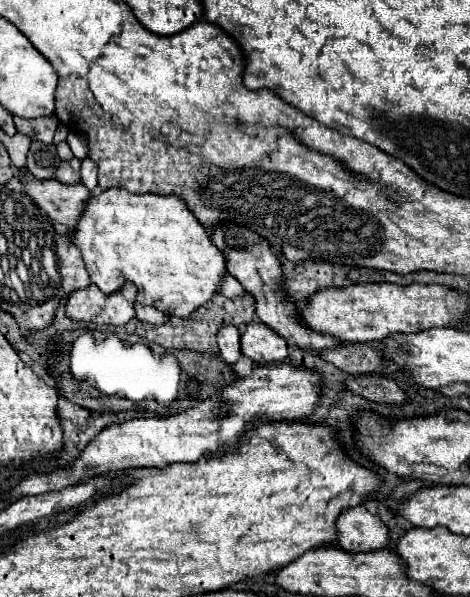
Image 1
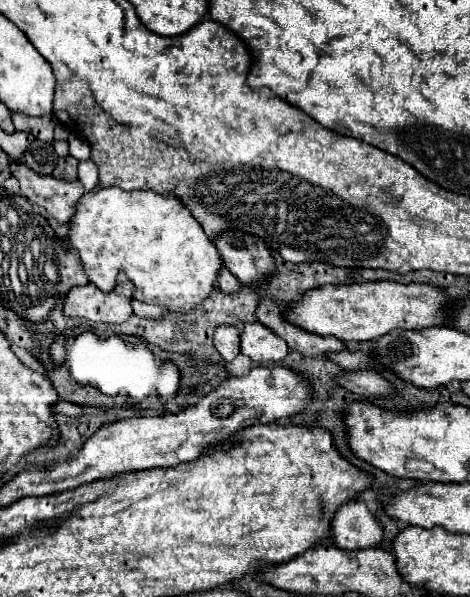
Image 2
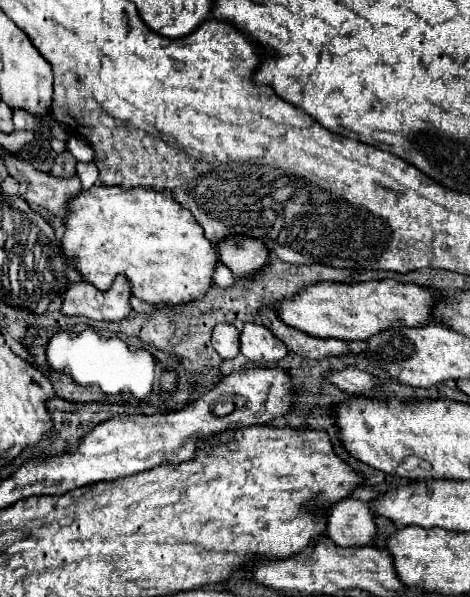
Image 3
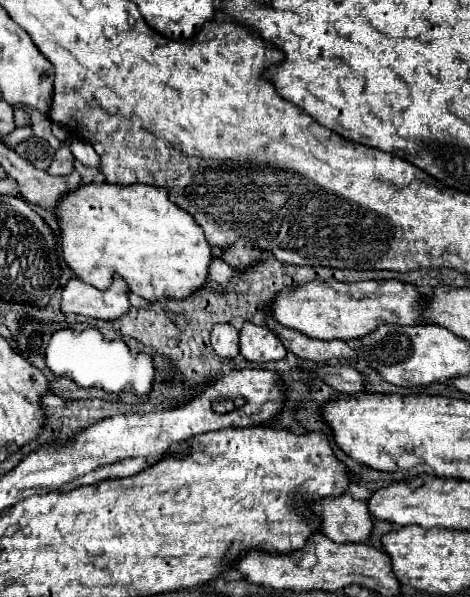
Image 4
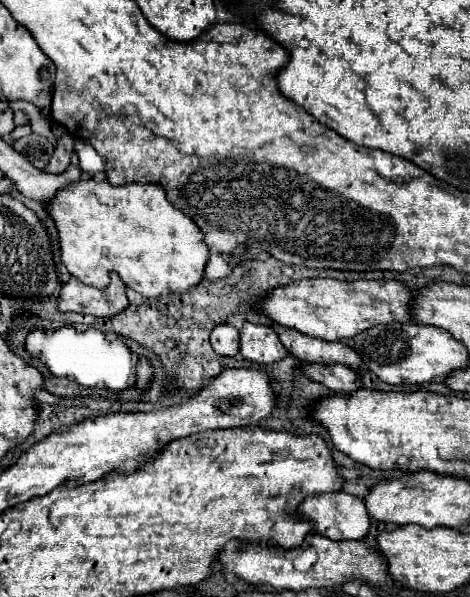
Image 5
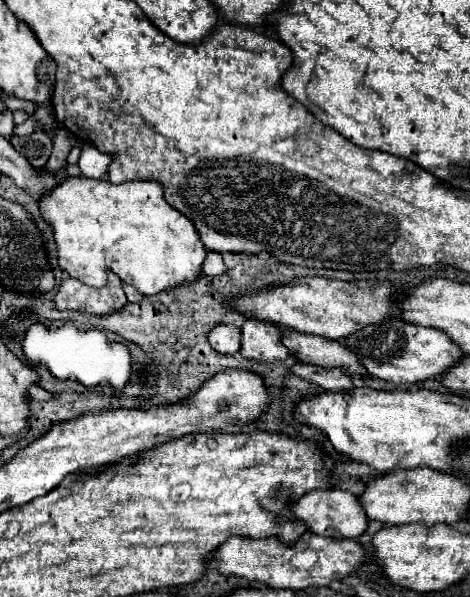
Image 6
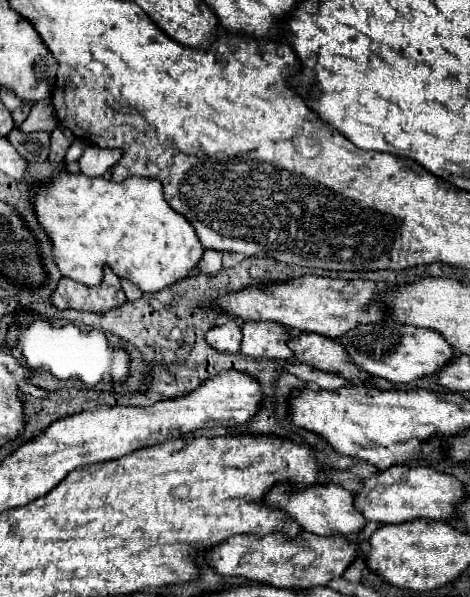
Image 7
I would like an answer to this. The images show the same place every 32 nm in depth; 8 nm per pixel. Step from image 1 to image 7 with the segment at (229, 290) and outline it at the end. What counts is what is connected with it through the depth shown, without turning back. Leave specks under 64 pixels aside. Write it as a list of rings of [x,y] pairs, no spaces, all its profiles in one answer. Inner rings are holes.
[[[204,250],[204,256],[198,262],[198,270],[206,274],[216,274],[222,270],[222,254],[216,250]]]

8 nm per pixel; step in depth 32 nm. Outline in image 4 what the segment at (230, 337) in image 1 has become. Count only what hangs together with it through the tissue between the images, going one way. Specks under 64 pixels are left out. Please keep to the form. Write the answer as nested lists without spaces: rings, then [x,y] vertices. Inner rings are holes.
[[[216,324],[212,330],[212,348],[222,358],[238,356],[238,330],[232,324]]]

